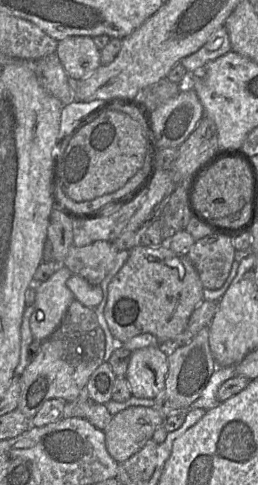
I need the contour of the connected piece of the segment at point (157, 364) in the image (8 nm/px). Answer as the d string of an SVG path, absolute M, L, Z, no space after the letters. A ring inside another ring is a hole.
M144 347L132 351L125 379L133 396L155 399L164 390L167 374L165 348Z

